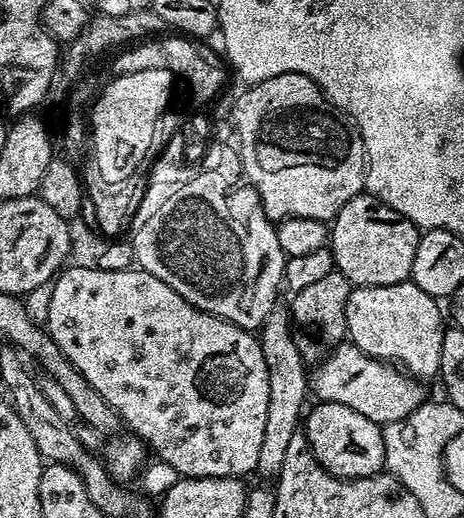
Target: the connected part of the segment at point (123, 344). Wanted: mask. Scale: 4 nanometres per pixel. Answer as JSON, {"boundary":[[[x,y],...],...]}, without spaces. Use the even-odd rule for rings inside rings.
{"boundary":[[[70,265],[53,280],[49,291],[50,300],[46,303],[46,321],[44,320],[45,330],[50,333],[56,345],[62,349],[62,353],[84,375],[88,383],[118,411],[123,424],[141,439],[149,450],[151,447],[159,460],[172,465],[179,477],[187,479],[203,479],[204,477],[236,479],[246,477],[249,471],[257,472],[260,444],[264,442],[264,421],[268,417],[268,365],[264,365],[261,342],[251,332],[232,322],[196,309],[188,301],[184,301],[184,297],[180,297],[174,289],[164,285],[164,281],[141,269],[130,268],[126,271],[116,271],[101,270],[97,265],[90,265],[90,267]]]}

